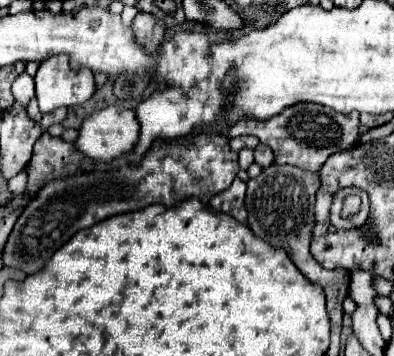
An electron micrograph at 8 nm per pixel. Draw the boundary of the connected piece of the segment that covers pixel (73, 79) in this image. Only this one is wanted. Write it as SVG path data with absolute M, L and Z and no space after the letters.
M52 56L40 62L34 80L36 98L42 112L82 104L94 94L94 74L68 68L68 60L64 60L64 56Z

